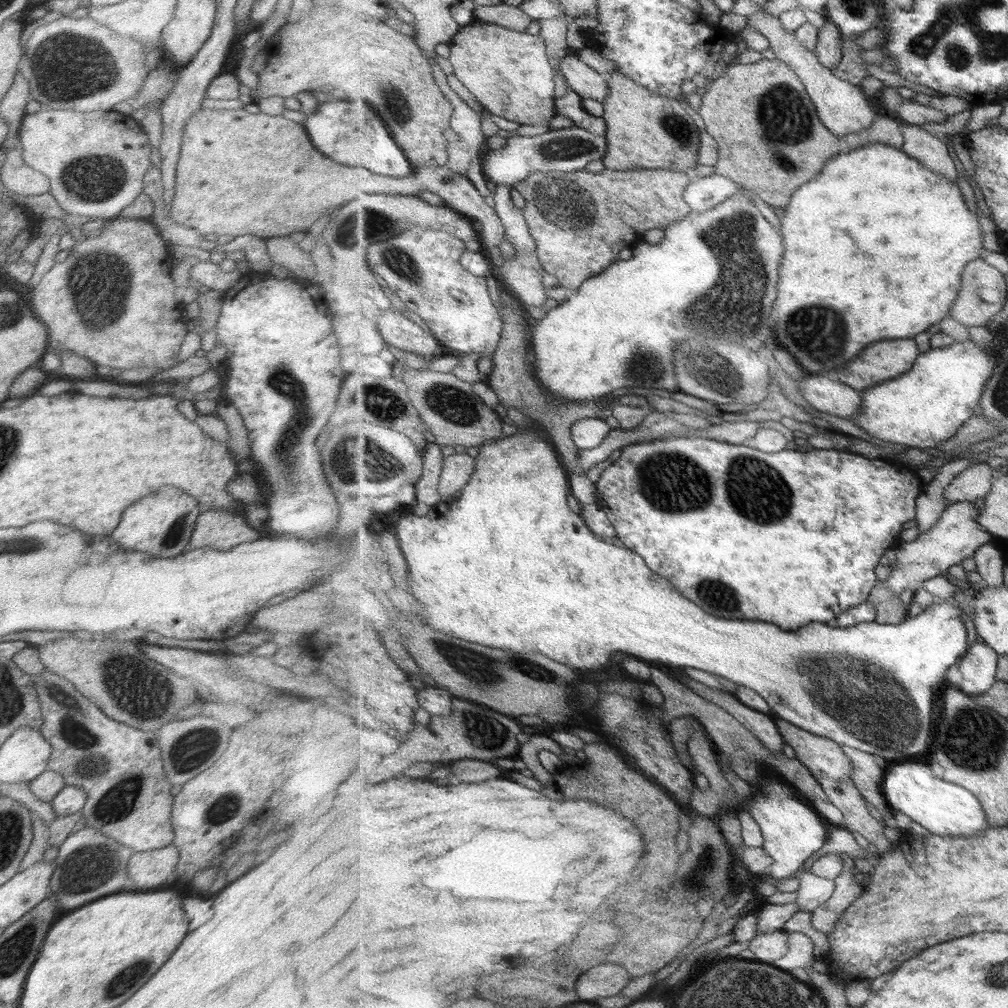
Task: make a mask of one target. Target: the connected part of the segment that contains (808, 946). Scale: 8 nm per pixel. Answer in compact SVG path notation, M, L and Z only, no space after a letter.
M790 932L790 952L778 962L778 965L785 971L796 970L796 968L810 968L816 964L814 954L814 940L804 932Z

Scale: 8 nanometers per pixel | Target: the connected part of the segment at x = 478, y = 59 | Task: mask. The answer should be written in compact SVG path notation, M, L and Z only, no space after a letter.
M481 23L466 26L450 42L450 60L459 80L478 98L490 113L520 125L545 126L550 129L552 120L559 114L557 99L557 73L544 36L515 31L496 24Z

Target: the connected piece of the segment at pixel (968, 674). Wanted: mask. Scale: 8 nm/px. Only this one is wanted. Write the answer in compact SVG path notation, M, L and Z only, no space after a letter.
M975 643L960 661L963 681L959 688L970 695L989 694L999 680L1000 655L988 643Z

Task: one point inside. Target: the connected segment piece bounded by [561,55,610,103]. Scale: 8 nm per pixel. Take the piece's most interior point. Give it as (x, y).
(589, 83)

